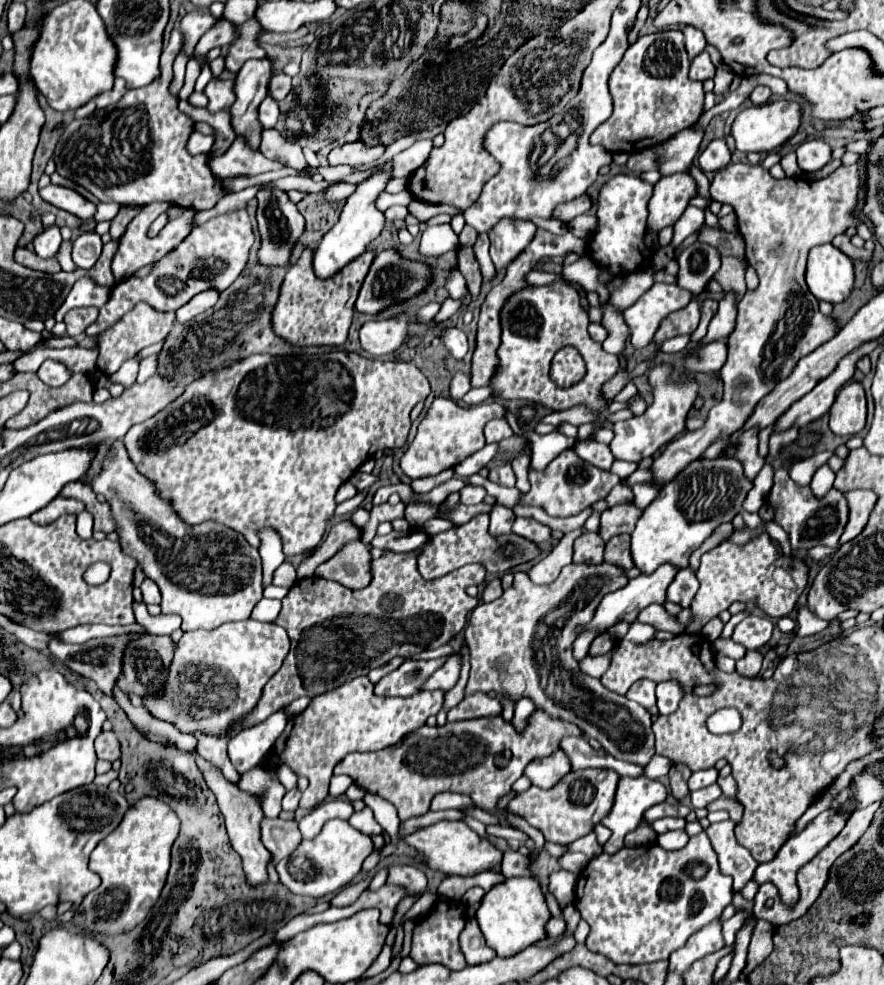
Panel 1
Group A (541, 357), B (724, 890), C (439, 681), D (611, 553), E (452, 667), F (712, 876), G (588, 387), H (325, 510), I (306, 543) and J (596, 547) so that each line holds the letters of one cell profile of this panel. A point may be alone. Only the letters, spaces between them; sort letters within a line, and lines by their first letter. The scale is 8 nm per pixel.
A G
B F
C E
D
H I
J

